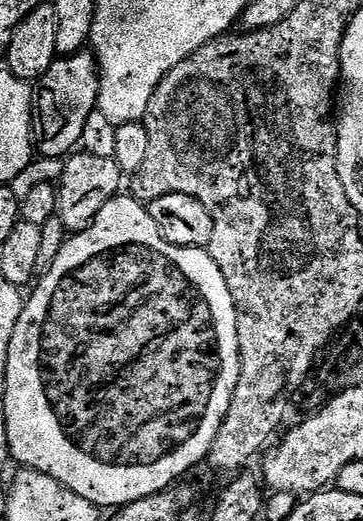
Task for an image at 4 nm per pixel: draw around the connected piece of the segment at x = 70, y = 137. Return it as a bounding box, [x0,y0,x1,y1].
[33,52,99,158]

